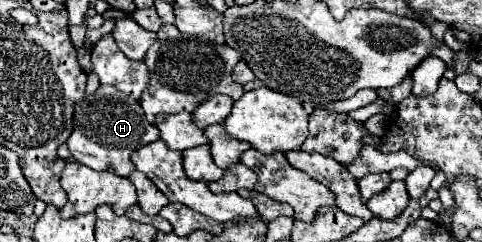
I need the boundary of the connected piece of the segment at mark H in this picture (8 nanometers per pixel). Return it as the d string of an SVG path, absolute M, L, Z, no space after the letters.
M101 85L95 93L85 95L79 103L75 103L73 125L73 133L67 139L71 157L95 171L113 169L121 177L135 171L135 165L131 165L131 153L159 139L159 131L145 119L139 101L121 93L113 85Z

